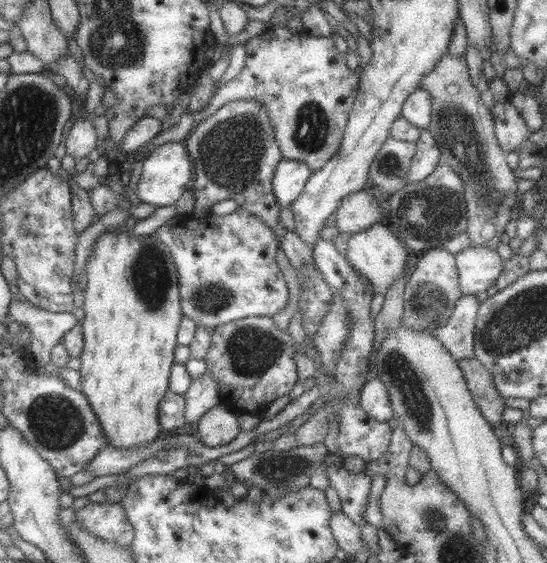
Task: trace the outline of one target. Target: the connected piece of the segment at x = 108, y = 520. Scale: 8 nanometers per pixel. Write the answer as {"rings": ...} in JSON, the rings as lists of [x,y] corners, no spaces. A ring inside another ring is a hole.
{"rings":[[[121,502],[89,503],[78,511],[78,519],[86,529],[106,541],[124,547],[134,543],[136,530]]]}

